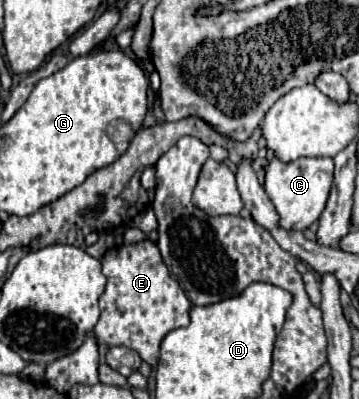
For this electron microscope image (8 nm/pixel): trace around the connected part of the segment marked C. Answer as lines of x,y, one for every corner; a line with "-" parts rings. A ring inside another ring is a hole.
274,158
266,170
264,190
280,214
280,226
284,230
290,230
290,228
292,230
306,230
312,222
316,222
326,206
326,200
328,200
328,194
332,188
332,178
334,178
334,160
332,158
298,158
288,164

